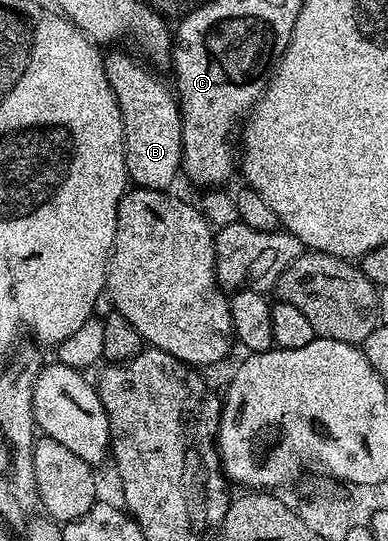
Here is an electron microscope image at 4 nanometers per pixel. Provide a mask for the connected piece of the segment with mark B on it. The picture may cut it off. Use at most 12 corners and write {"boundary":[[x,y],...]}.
{"boundary":[[118,50],[102,63],[124,120],[127,179],[173,187],[175,91]]}

